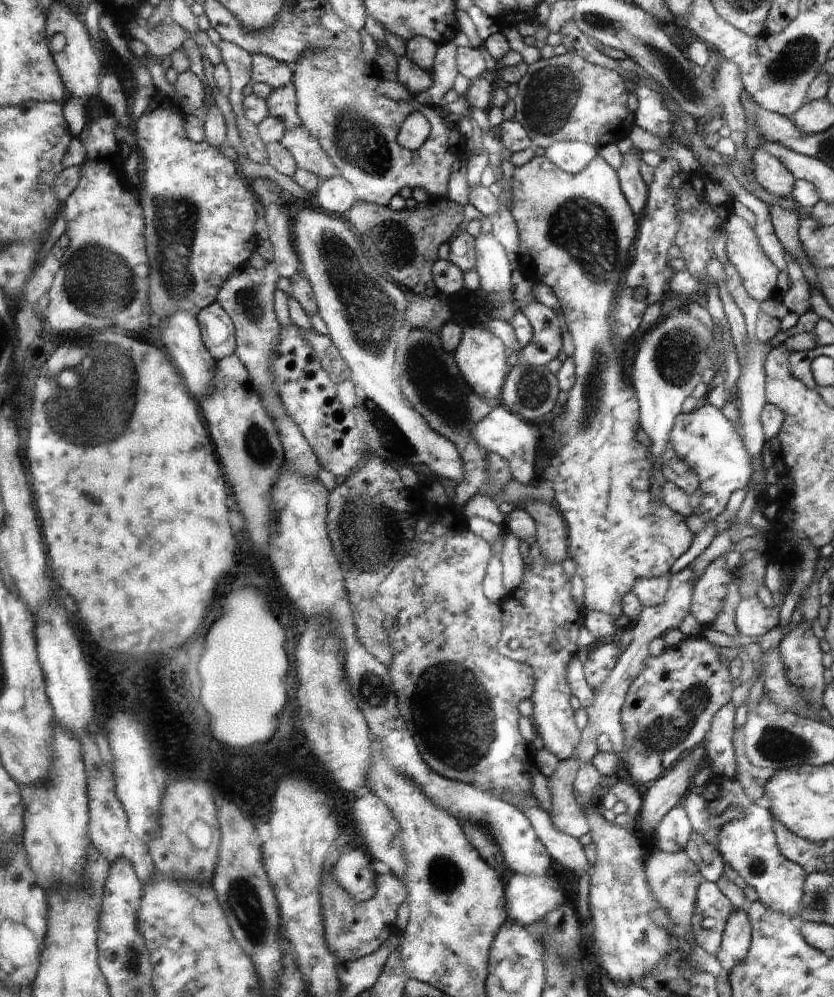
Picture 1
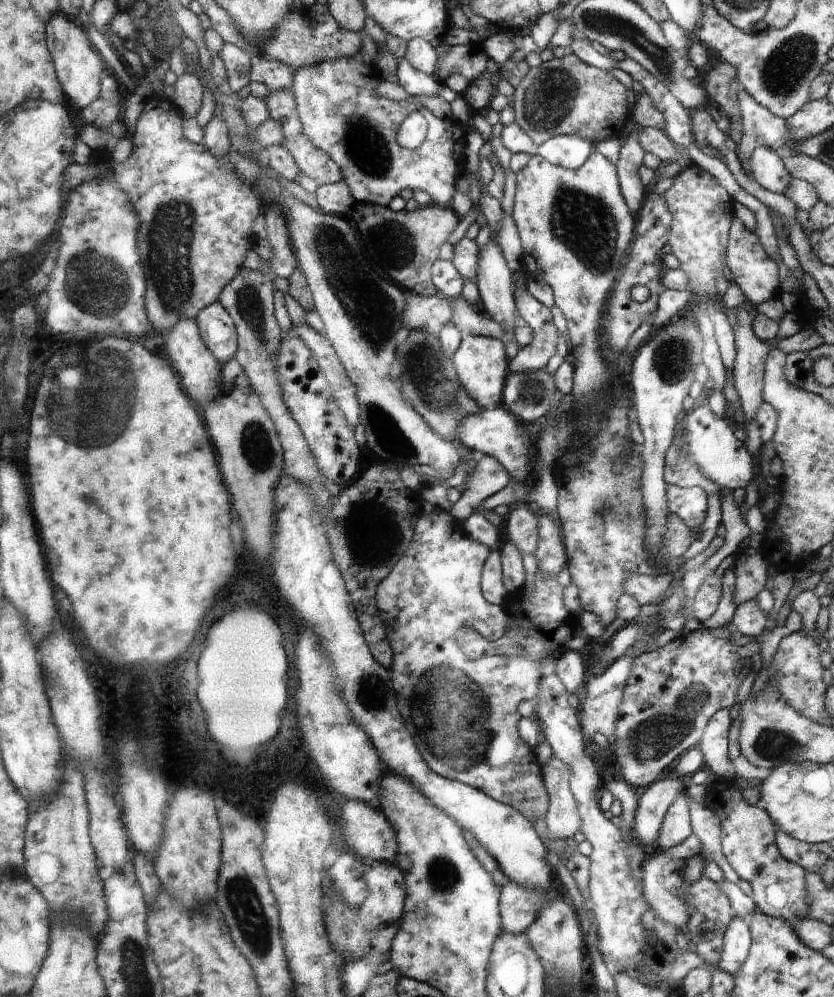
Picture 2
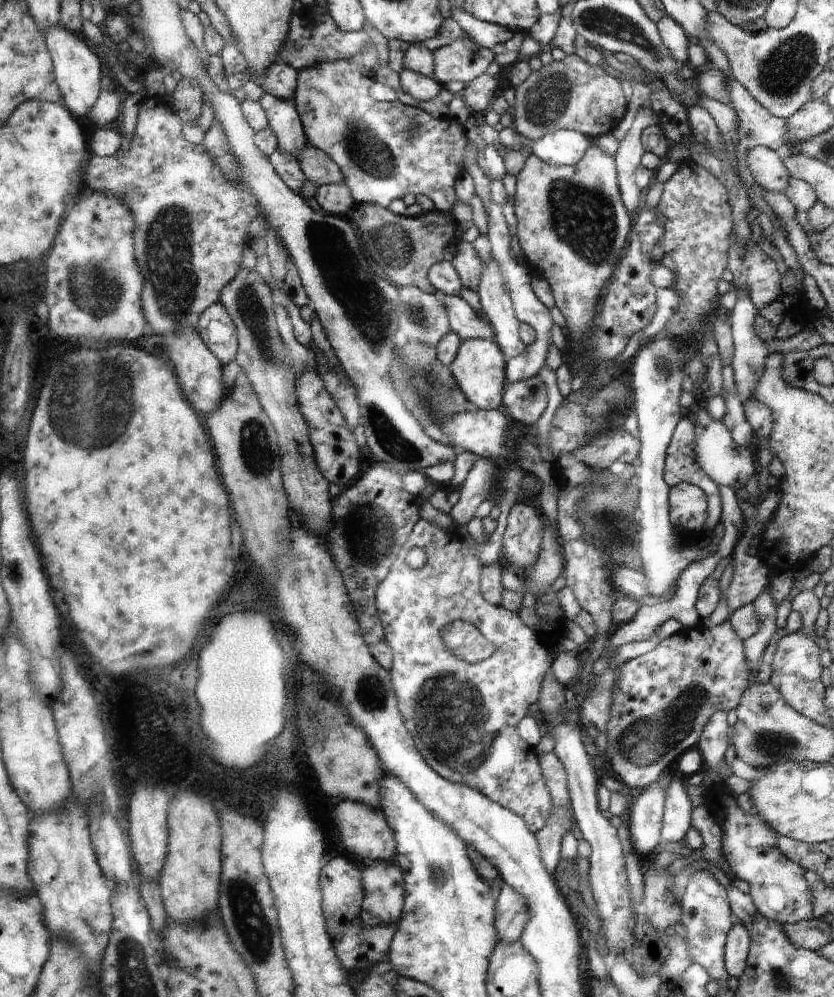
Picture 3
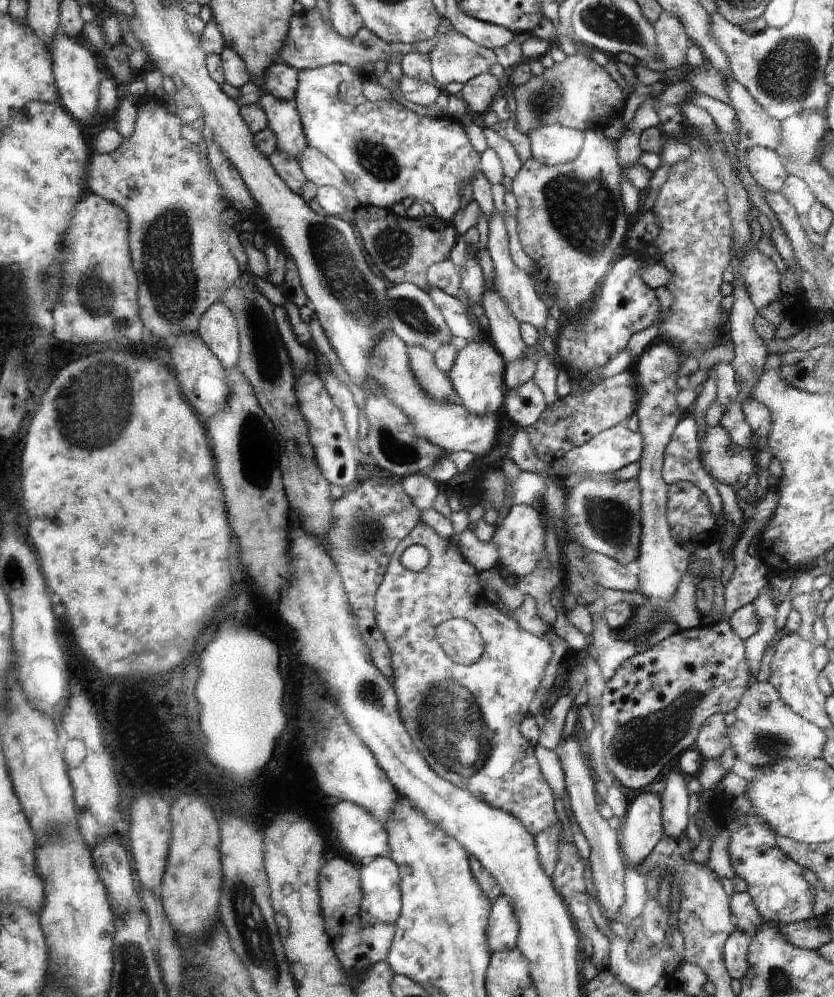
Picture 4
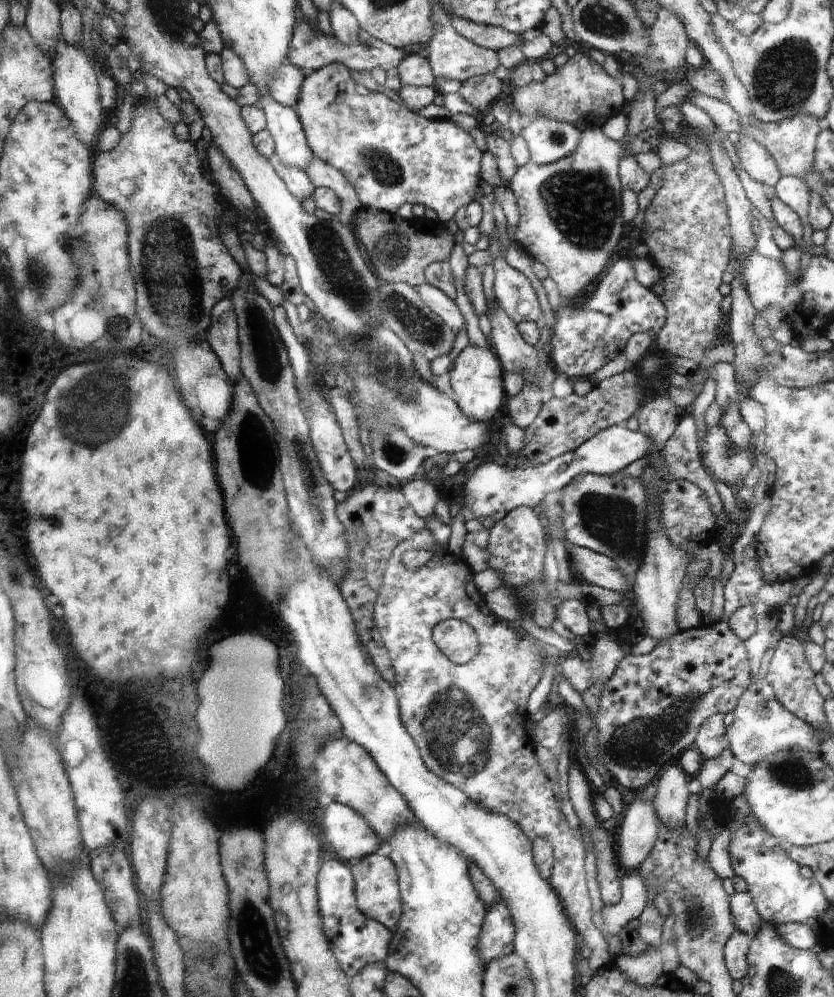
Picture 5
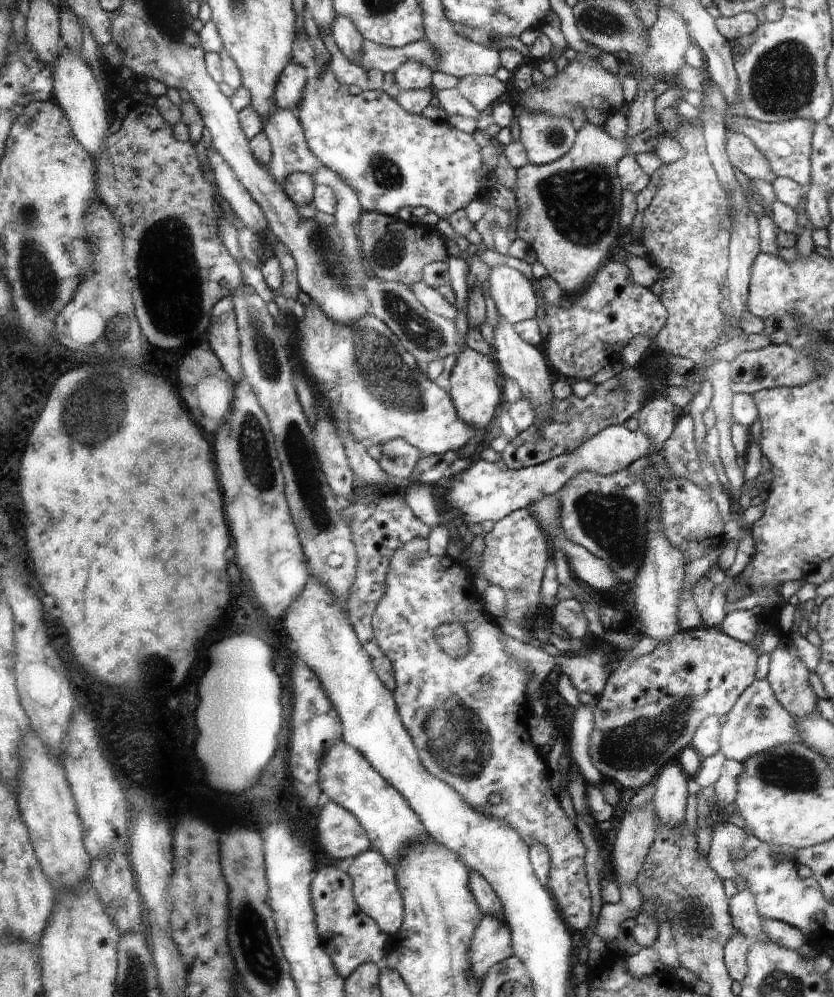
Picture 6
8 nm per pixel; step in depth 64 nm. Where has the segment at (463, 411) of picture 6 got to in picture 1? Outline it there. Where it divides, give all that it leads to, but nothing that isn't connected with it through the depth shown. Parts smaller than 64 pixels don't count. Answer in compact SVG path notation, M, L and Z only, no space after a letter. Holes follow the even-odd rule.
M465 326L463 335L454 354L461 374L465 378L467 390L473 390L477 395L485 399L490 406L500 398L500 392L504 392L506 378L506 345L486 328L480 326Z

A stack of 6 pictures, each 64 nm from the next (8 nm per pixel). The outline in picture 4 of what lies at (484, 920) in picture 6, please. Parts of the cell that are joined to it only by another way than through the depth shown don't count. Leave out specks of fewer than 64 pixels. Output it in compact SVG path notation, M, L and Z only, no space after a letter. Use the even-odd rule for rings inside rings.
M503 894L492 902L488 922L488 944L490 956L494 953L513 950L517 947L517 938L520 934L520 922L514 912L513 903Z

